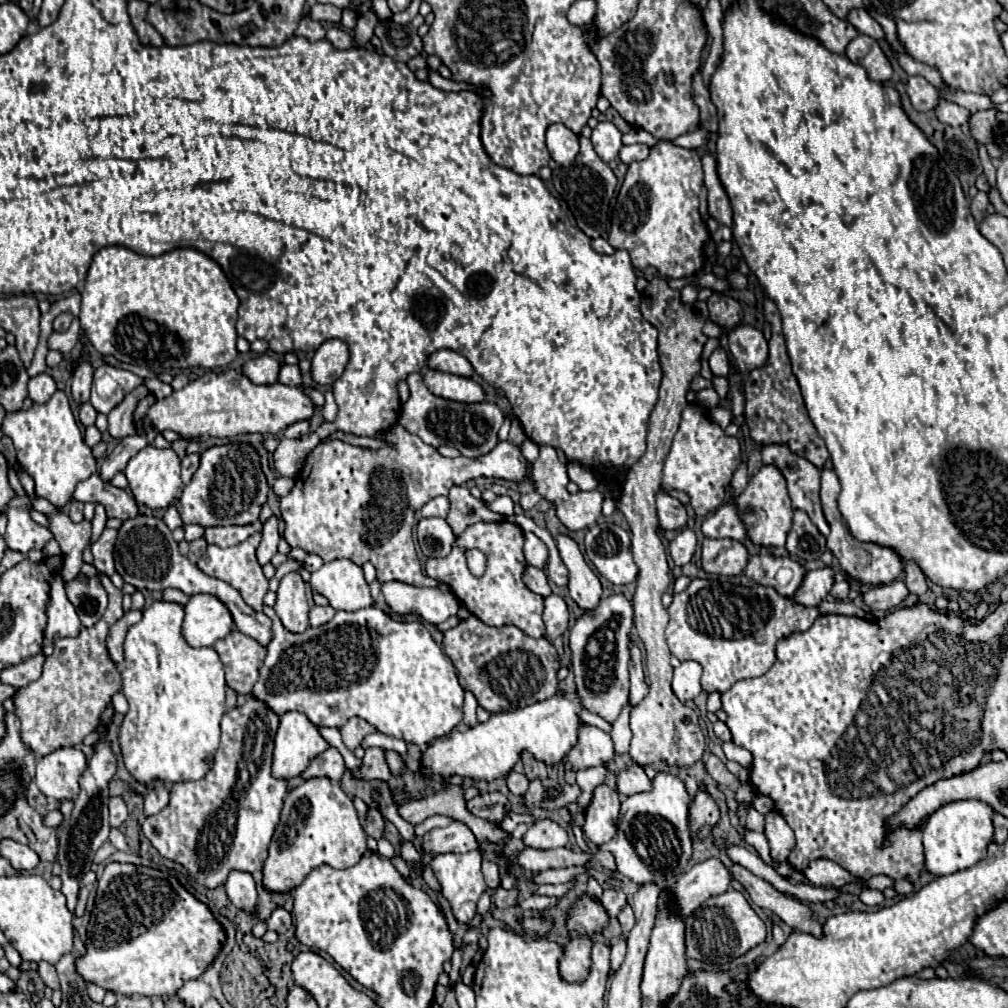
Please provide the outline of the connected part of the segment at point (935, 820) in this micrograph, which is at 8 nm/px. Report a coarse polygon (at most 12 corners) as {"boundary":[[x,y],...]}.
{"boundary":[[954,801],[924,829],[926,869],[950,875],[986,857],[994,809]]}

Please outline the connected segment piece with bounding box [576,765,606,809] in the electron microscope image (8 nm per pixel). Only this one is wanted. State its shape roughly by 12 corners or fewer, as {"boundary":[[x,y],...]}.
{"boundary":[[604,765],[576,771],[582,787],[578,797],[584,809],[592,799],[594,787],[604,781]]}

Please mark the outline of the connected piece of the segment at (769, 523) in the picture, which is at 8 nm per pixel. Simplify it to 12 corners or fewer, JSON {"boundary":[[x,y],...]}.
{"boundary":[[764,465],[736,499],[748,535],[780,547],[792,525],[786,479]]}

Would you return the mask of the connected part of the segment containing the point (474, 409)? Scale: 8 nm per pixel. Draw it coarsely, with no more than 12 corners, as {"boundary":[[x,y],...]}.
{"boundary":[[420,373],[398,423],[432,447],[480,457],[496,447],[496,403],[436,397]]}

